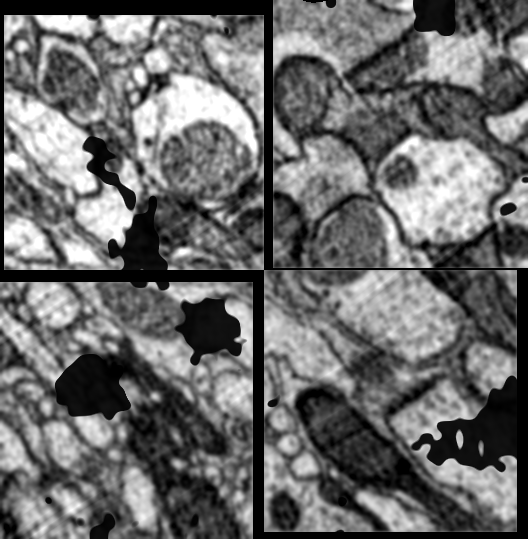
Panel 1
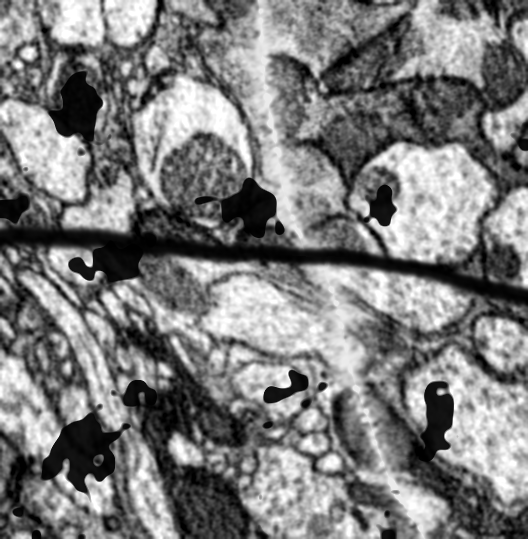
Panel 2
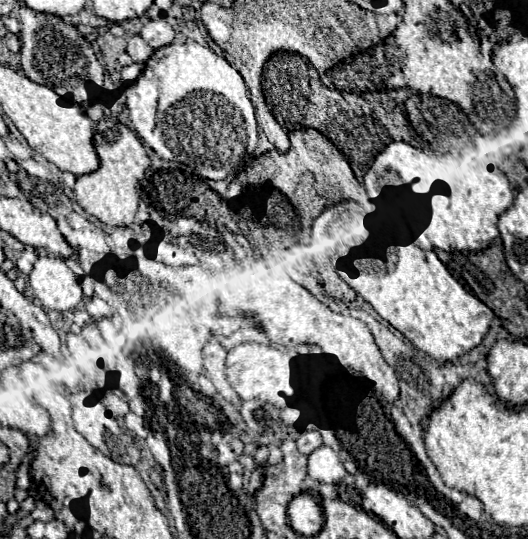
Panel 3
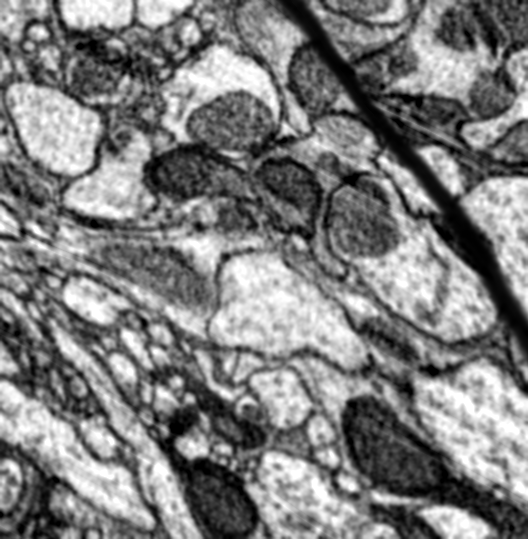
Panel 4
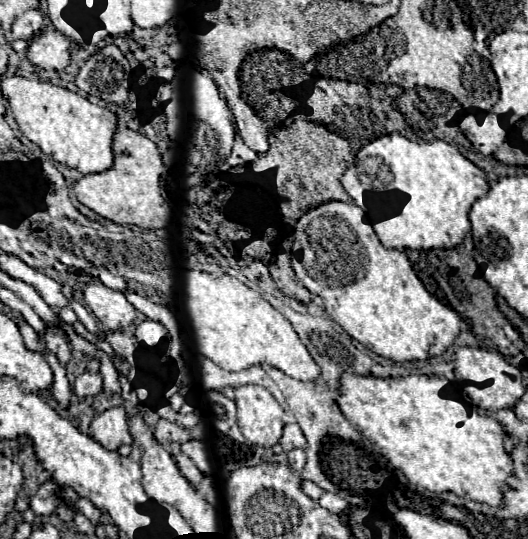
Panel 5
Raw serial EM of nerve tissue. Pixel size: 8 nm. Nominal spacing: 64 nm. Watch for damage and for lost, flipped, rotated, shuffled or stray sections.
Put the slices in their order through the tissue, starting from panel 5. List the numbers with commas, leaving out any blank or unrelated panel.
5, 4, 2, 1, 3

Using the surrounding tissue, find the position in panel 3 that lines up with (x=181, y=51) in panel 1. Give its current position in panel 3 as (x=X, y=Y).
(x=182, y=21)

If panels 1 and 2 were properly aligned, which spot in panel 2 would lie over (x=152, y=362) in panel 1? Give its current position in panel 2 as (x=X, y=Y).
(x=166, y=338)

